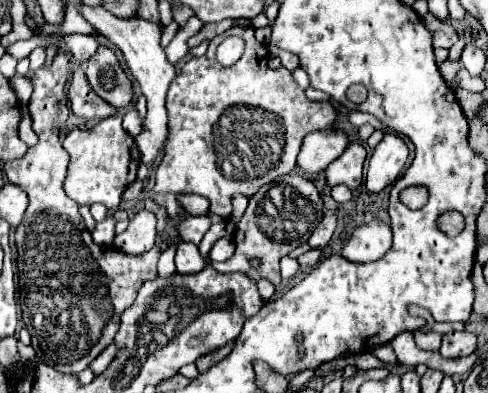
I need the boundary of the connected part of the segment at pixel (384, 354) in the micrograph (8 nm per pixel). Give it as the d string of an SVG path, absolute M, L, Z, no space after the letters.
M378 346L376 350L372 350L372 354L384 362L384 364L396 364L396 356L394 356L394 350L392 346Z

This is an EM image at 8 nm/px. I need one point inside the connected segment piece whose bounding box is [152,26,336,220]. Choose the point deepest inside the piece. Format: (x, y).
(231, 130)

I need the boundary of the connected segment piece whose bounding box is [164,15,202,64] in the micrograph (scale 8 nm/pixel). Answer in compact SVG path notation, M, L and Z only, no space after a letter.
M192 16L184 26L178 28L176 36L172 38L172 42L164 48L166 52L166 58L170 64L178 64L180 60L186 58L186 54L190 52L190 46L188 46L188 40L198 34L202 28L202 22L197 16Z

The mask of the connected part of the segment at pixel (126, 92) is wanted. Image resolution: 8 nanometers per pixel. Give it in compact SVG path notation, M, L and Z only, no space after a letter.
M98 46L96 54L88 60L88 66L86 66L86 76L88 76L88 82L92 86L92 90L104 98L108 104L112 104L114 108L128 108L136 94L134 94L134 88L132 88L132 82L130 78L126 76L126 72L120 68L120 62L118 62L118 56L116 52L110 48L110 46Z

